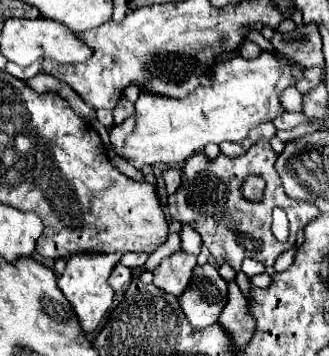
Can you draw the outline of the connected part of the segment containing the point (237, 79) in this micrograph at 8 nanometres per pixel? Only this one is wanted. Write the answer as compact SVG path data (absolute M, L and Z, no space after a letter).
M262 53L256 59L236 57L214 65L210 73L210 85L198 85L184 99L172 99L168 95L142 89L134 105L134 115L122 125L114 125L110 129L114 151L140 169L154 163L182 163L200 153L206 143L240 143L252 127L272 121L276 115L284 113L278 103L278 95L288 85L294 85L294 77L300 77L300 67L282 55L276 59Z

